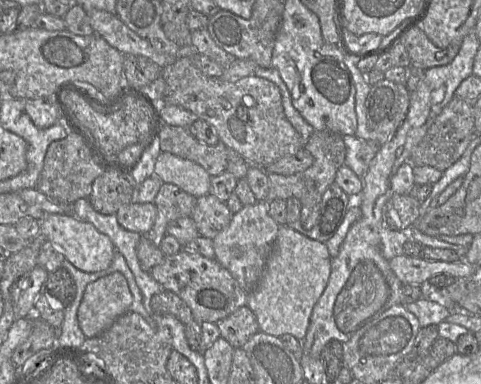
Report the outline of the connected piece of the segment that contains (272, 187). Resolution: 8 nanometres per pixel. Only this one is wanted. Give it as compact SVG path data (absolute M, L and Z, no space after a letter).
M315 130L307 139L303 148L313 156L313 164L306 170L292 175L268 174L269 193L266 201L259 202L269 203L275 199L299 199L301 202L301 225L304 229L310 230L319 218L324 192L332 183L335 183L336 172L344 165L346 148L342 135L329 130Z

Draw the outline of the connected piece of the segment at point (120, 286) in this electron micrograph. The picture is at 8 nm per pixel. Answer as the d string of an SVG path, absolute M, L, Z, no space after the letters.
M120 272L89 283L77 311L81 331L86 338L99 336L129 311L132 302L127 280Z

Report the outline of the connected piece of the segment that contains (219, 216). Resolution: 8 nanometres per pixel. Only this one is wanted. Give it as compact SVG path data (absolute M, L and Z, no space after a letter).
M212 194L198 197L190 218L200 235L213 239L231 221L233 214L225 202Z

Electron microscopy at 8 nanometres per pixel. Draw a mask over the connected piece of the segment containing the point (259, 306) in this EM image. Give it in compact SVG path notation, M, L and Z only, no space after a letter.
M280 226L260 280L255 289L247 293L246 305L256 316L259 331L276 337L290 334L302 342L309 326L312 310L327 286L331 262L332 258L325 243L312 240L288 226Z

